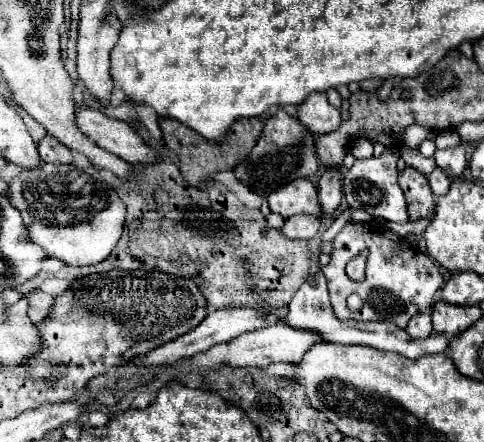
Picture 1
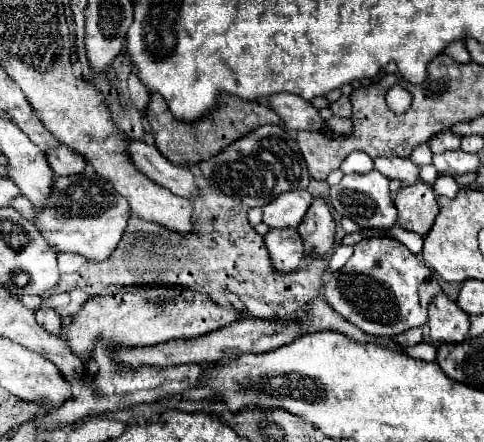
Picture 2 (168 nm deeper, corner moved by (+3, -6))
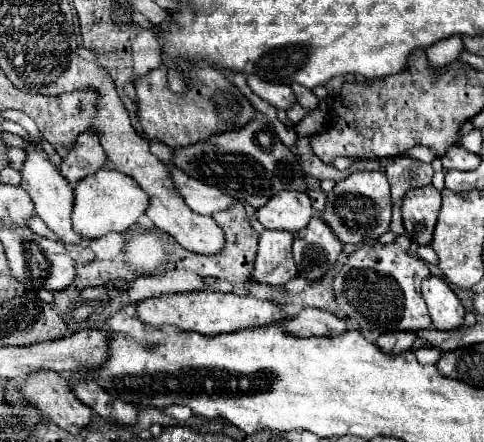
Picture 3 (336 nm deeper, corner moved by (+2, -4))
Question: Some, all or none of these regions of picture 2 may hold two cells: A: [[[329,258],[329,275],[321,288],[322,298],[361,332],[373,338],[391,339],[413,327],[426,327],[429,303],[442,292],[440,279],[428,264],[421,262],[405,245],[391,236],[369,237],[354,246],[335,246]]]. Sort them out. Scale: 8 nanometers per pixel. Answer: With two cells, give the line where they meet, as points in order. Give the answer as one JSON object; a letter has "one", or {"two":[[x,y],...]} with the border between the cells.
{"A":{"two":[[354,246],[352,253],[342,267],[335,272],[329,273]]}}

